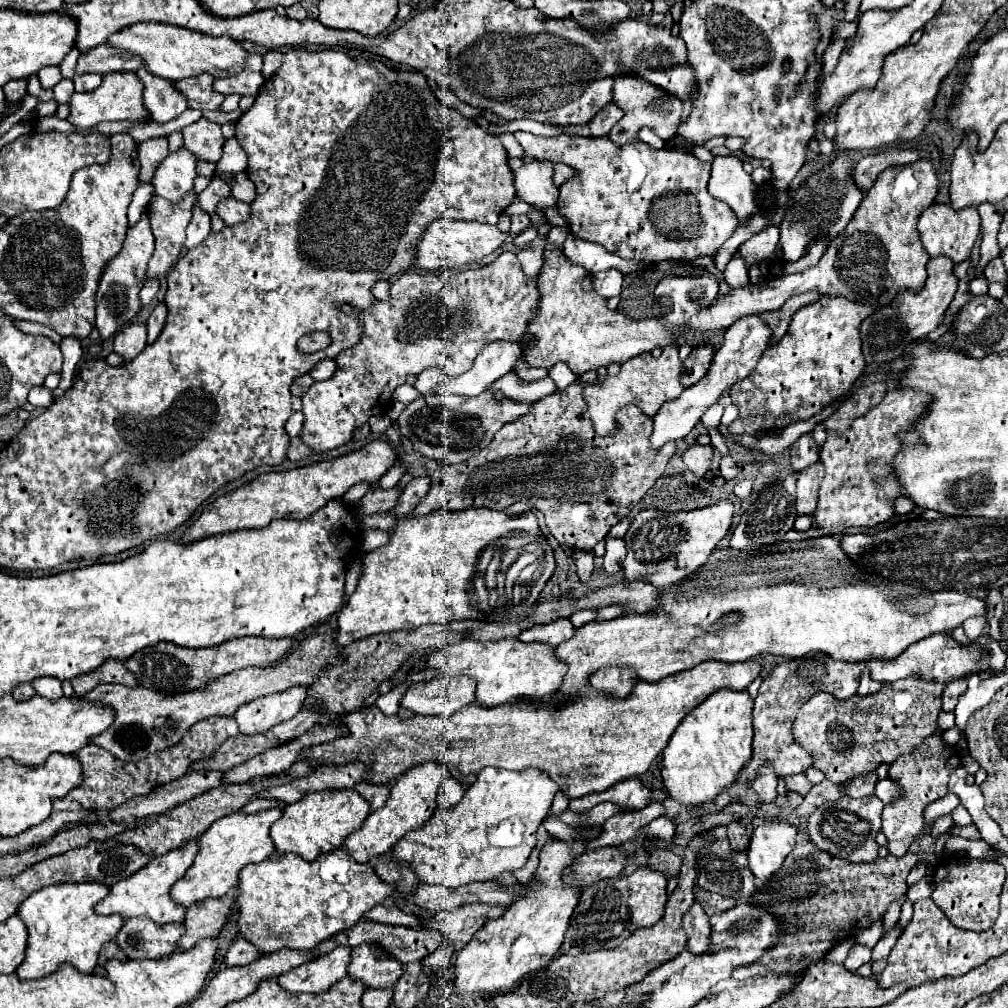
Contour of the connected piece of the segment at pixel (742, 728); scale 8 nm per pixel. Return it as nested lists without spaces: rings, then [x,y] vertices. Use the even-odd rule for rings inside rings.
[[[720,689],[682,719],[662,753],[662,779],[674,801],[698,805],[734,783],[740,769],[752,759],[752,705],[748,691]]]

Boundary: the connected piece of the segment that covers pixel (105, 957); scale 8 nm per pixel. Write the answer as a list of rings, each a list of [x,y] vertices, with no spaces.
[[[110,941],[110,943],[106,943],[106,945],[102,947],[102,951],[100,951],[100,963],[98,963],[98,965],[104,965],[104,963],[110,961],[110,959],[120,959],[120,961],[126,959],[124,951],[122,951],[114,941]]]

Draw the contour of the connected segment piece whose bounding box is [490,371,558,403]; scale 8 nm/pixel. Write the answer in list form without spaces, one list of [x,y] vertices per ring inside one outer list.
[[[510,371],[498,381],[494,382],[494,385],[490,387],[490,390],[504,391],[504,395],[512,401],[518,401],[518,403],[534,403],[538,401],[540,397],[546,397],[546,395],[552,395],[558,391],[558,387],[554,385],[554,381],[550,377],[542,379],[542,381],[522,381],[514,371]]]

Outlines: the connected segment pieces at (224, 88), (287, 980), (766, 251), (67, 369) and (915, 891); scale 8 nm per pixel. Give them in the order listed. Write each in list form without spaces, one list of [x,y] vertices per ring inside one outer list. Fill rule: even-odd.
[[[250,53],[248,55],[246,69],[240,75],[214,81],[214,89],[218,93],[222,93],[222,95],[238,93],[238,95],[252,95],[252,97],[256,97],[262,85],[264,85],[262,55],[258,55],[258,53]]]
[[[336,947],[334,951],[314,957],[312,961],[280,975],[278,983],[290,993],[324,993],[336,981],[346,977],[348,961],[350,947]]]
[[[770,225],[760,233],[752,235],[746,243],[742,243],[738,251],[746,259],[746,265],[750,265],[750,263],[762,263],[764,259],[772,257],[776,245],[778,245],[778,225]]]
[[[72,337],[62,339],[60,349],[62,349],[62,355],[64,355],[64,377],[60,379],[60,385],[52,391],[54,399],[64,395],[72,387],[72,381],[74,381],[74,375],[76,375],[76,367],[78,367],[80,357],[82,357],[82,347],[80,347],[78,339],[72,339]]]
[[[924,877],[919,882],[918,885],[910,887],[908,889],[908,899],[910,901],[920,901],[920,899],[930,899],[934,891],[933,882],[930,877]]]

